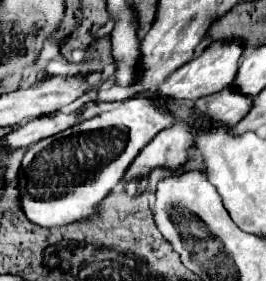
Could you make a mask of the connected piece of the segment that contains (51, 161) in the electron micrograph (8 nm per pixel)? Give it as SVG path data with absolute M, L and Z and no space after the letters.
M131 98L125 106L103 112L95 118L83 120L55 136L43 138L37 144L33 144L21 164L19 174L19 188L21 188L21 204L25 216L39 224L39 226L65 226L73 222L81 222L87 218L93 218L101 212L101 202L109 196L113 186L125 176L125 170L131 166L131 162L139 156L139 152L159 134L163 128L169 128L173 124L171 116L167 112L157 110L143 98Z

